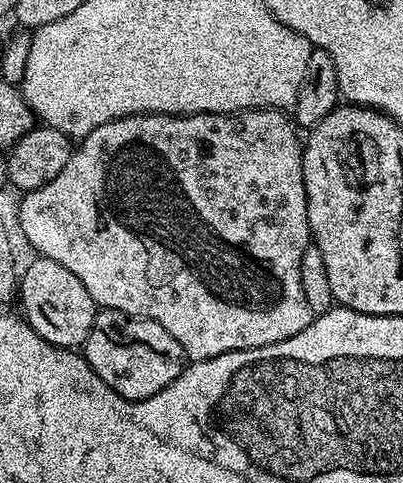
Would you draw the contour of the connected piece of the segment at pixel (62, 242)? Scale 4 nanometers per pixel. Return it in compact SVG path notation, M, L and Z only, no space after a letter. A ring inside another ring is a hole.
M240 110L237 114L129 114L126 118L113 118L108 124L100 124L100 128L96 128L73 147L68 164L64 164L60 176L48 180L48 184L44 184L40 188L21 195L22 203L18 206L18 226L22 229L21 237L28 244L32 244L32 248L35 249L38 256L64 264L64 268L68 268L68 272L72 272L72 276L76 276L76 280L80 280L80 284L84 284L84 288L88 288L88 296L92 296L95 307L119 310L132 315L133 318L156 320L156 324L160 324L160 328L165 328L175 338L176 344L180 344L180 348L186 353L190 362L203 362L209 358L220 356L224 352L264 348L268 344L288 340L292 336L296 336L296 332L304 332L304 328L308 328L308 324L312 320L308 300L304 300L304 288L300 284L300 260L312 244L312 239L308 224L304 172L302 171L303 143L300 138L298 142L297 132L299 133L291 115L280 110Z

